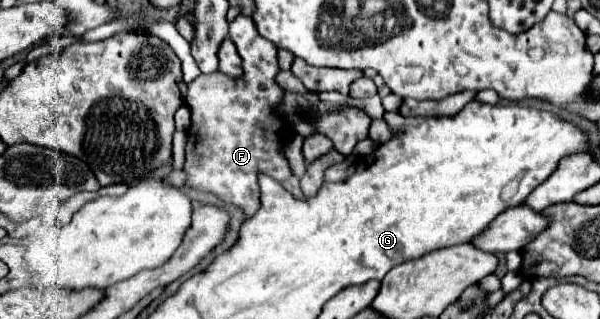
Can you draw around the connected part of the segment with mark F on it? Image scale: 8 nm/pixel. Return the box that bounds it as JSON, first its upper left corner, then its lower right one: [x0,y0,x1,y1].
[186,16,292,218]

